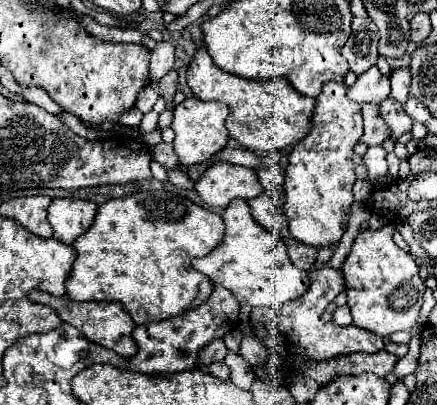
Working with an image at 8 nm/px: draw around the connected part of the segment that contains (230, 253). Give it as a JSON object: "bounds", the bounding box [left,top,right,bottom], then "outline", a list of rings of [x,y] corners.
{"bounds":[192,200,310,306],"outline":[[[232,200],[222,214],[226,224],[224,240],[204,258],[192,260],[192,266],[206,274],[214,284],[228,288],[242,306],[280,306],[294,298],[300,298],[308,286],[310,276],[306,270],[296,268],[290,258],[282,238],[262,224],[258,224],[246,200]]]}

